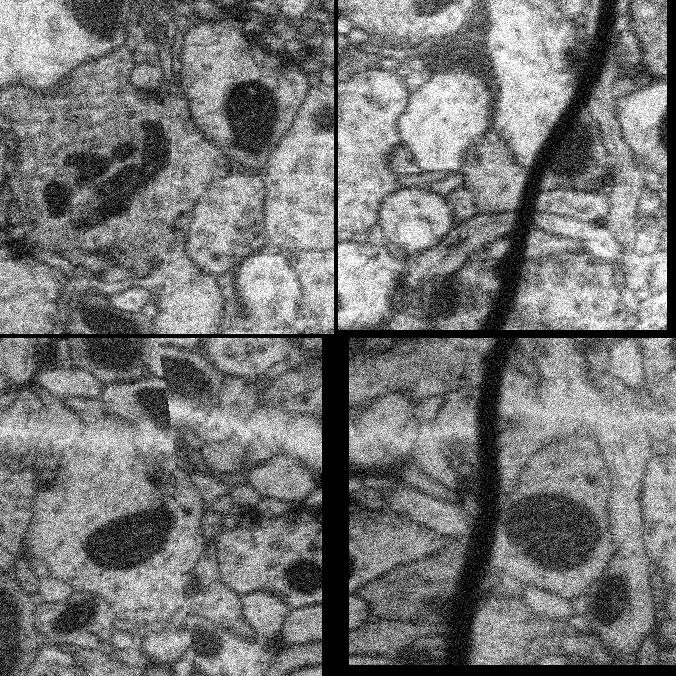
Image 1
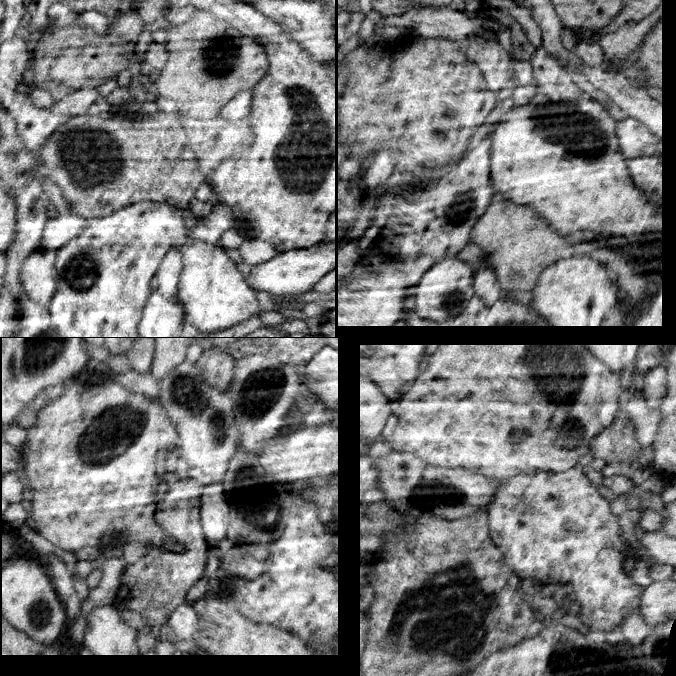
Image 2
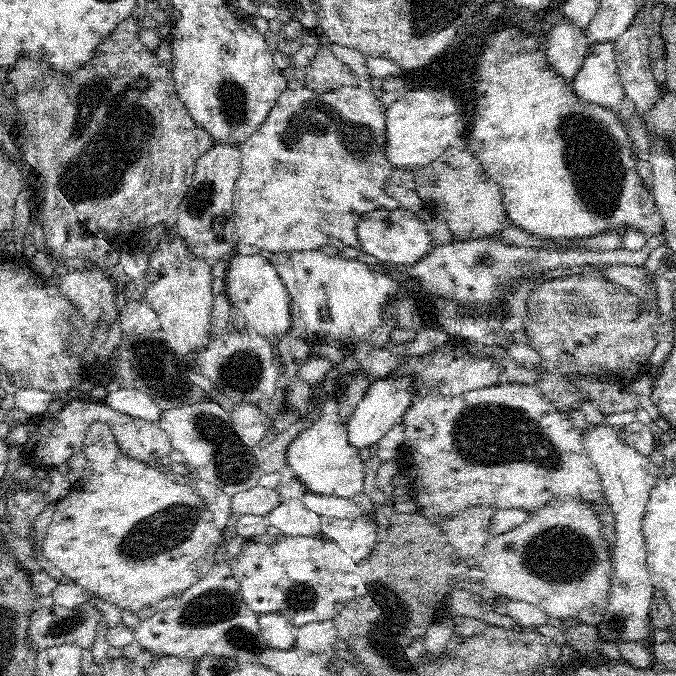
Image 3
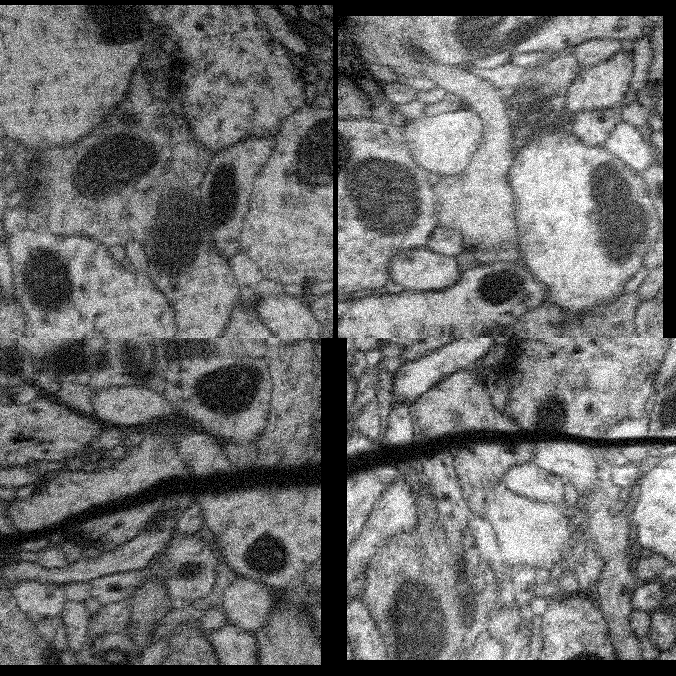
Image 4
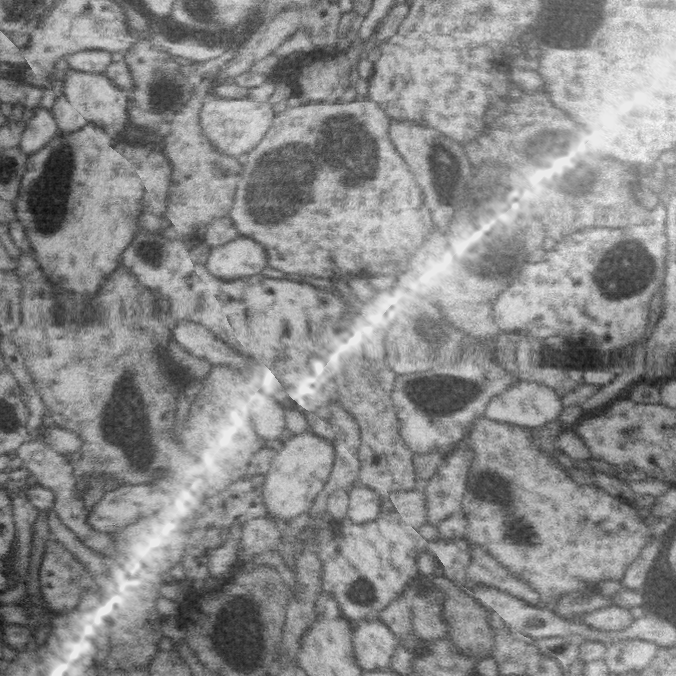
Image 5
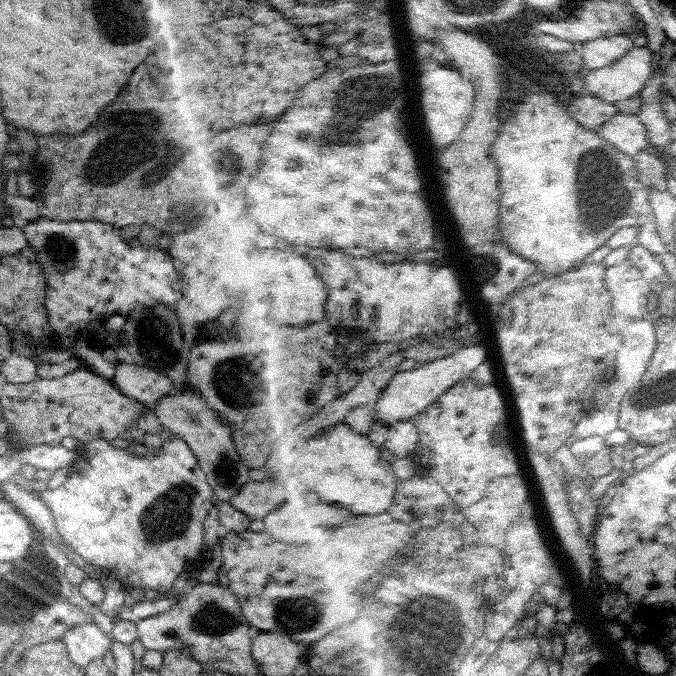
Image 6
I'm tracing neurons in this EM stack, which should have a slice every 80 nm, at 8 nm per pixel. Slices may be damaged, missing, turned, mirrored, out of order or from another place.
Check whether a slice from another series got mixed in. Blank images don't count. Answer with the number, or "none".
none

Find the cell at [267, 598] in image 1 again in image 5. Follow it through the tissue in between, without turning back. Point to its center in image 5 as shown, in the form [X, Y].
[373, 643]

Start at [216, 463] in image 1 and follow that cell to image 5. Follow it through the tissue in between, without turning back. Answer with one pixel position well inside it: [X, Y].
[409, 509]

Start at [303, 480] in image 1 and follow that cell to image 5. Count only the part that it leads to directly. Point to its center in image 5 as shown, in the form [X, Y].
[362, 504]

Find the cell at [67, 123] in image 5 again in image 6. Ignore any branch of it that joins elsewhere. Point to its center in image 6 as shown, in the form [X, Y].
[591, 114]

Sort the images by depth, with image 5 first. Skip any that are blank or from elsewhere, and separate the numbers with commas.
5, 4, 6, 2, 3, 1

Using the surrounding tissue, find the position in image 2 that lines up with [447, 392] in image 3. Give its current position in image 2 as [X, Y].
[326, 223]

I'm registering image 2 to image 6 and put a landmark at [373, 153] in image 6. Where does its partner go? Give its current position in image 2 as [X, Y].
[512, 403]

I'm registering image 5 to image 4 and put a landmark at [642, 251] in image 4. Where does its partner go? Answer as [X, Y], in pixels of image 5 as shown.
[28, 218]

